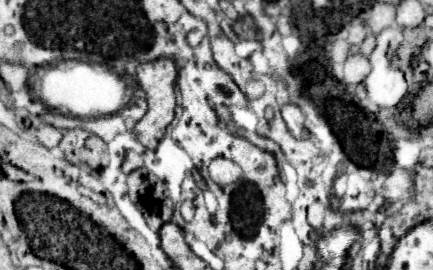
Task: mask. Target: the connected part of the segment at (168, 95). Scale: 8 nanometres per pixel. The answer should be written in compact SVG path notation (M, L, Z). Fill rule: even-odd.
M172 58L152 60L152 62L146 62L146 64L140 64L138 70L136 70L138 86L144 90L146 100L148 100L148 112L136 124L134 134L150 150L156 150L158 142L162 140L162 136L166 132L166 126L174 120L174 108L176 108L176 92L174 92L174 86L176 86L176 78L178 78L178 68L176 68L176 62Z

